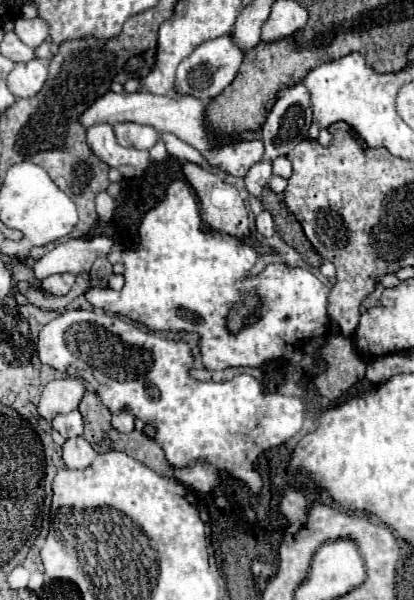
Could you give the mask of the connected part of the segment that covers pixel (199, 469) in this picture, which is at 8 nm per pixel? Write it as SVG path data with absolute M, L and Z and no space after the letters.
M198 463L194 467L174 469L174 477L182 485L196 489L198 493L208 493L218 483L218 471L214 471L210 465L204 465L204 463Z

